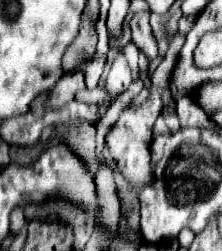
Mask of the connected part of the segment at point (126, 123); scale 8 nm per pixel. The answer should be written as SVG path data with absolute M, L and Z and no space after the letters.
M176 34L172 44L170 44L170 50L164 58L164 62L156 68L156 72L152 74L152 90L150 90L150 98L148 102L144 102L142 106L134 108L134 110L124 110L120 114L120 118L116 120L116 124L110 128L110 132L106 134L106 146L110 150L110 156L112 160L116 162L116 166L122 170L122 174L132 182L134 190L140 192L140 188L150 180L152 176L152 168L150 168L150 140L152 140L152 126L154 126L154 120L158 118L158 114L162 112L164 104L162 104L162 98L160 98L160 92L168 86L168 78L174 70L174 64L178 60L178 50L182 48L184 44L184 36Z

